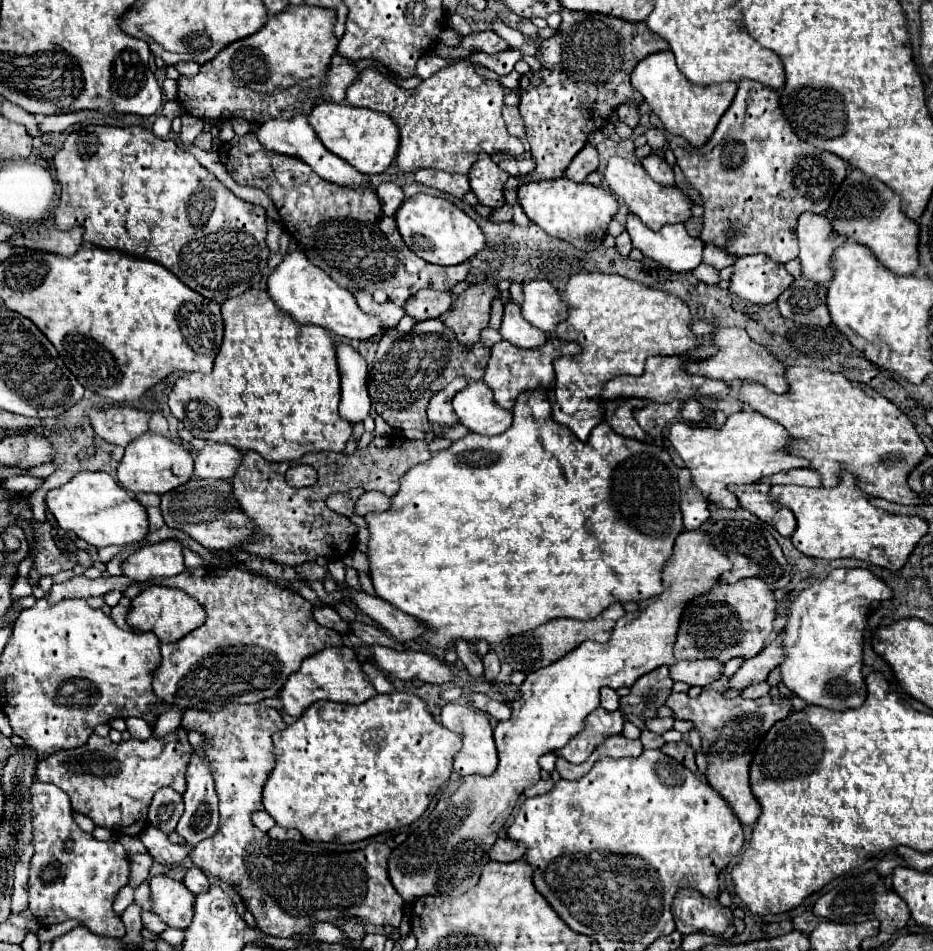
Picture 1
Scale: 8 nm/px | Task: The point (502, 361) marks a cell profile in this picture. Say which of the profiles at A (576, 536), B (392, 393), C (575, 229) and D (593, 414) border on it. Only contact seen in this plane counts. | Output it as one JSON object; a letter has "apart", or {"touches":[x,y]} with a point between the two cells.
{"A":{"touches":[529,391]},"B":{"touches":[486,364]},"C":"apart","D":{"touches":[562,356]}}

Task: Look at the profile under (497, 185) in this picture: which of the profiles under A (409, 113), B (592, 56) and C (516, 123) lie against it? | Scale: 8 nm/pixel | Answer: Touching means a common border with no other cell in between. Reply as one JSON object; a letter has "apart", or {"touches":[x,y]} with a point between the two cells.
{"A":{"touches":[477,157]},"B":{"touches":[503,189]},"C":"apart"}

